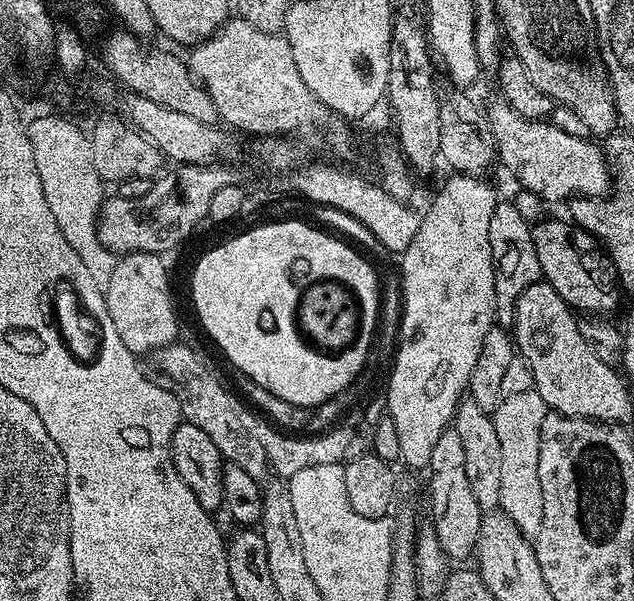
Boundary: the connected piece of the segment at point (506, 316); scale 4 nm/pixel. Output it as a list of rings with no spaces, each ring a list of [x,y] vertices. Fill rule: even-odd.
[[[511,201],[496,202],[493,209],[493,217],[489,217],[489,249],[493,253],[493,289],[495,290],[495,323],[508,329],[515,326],[515,310],[517,301],[529,285],[540,282],[541,265],[537,261],[537,249],[533,245],[531,236],[532,224],[521,217],[517,206]]]

